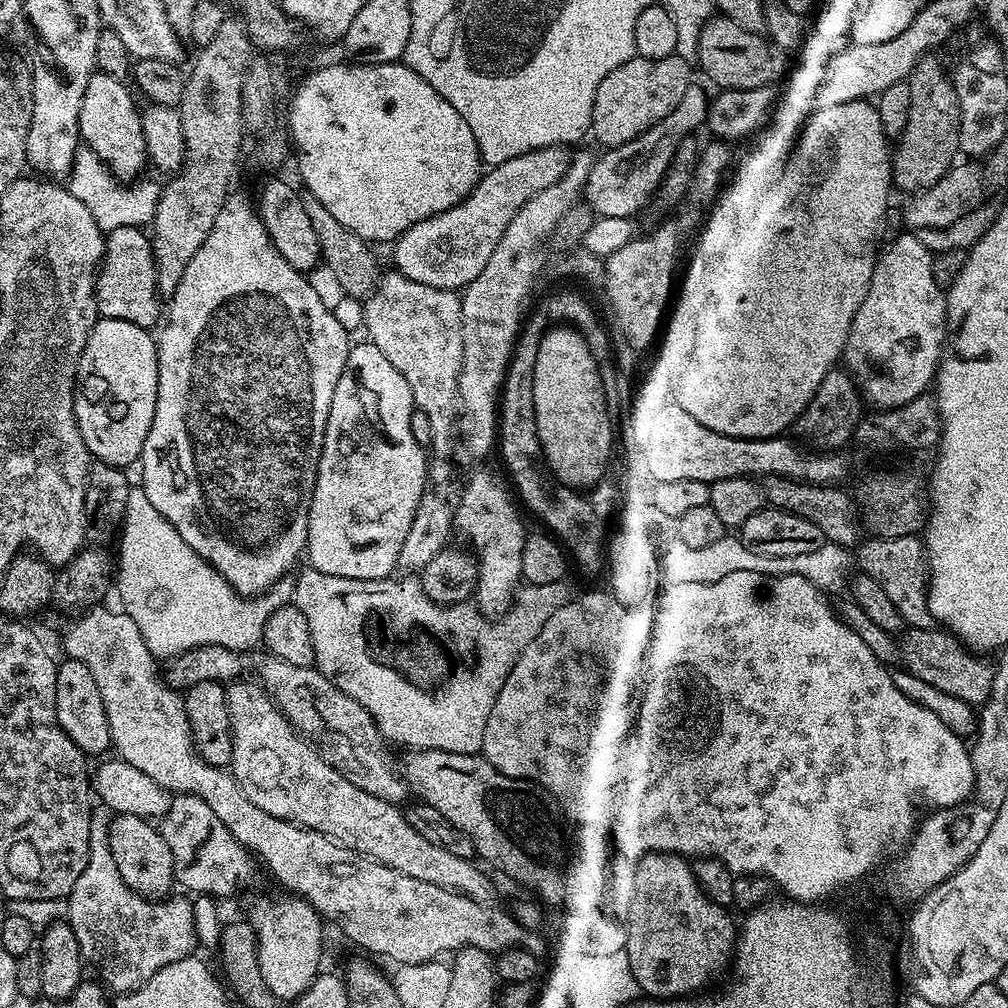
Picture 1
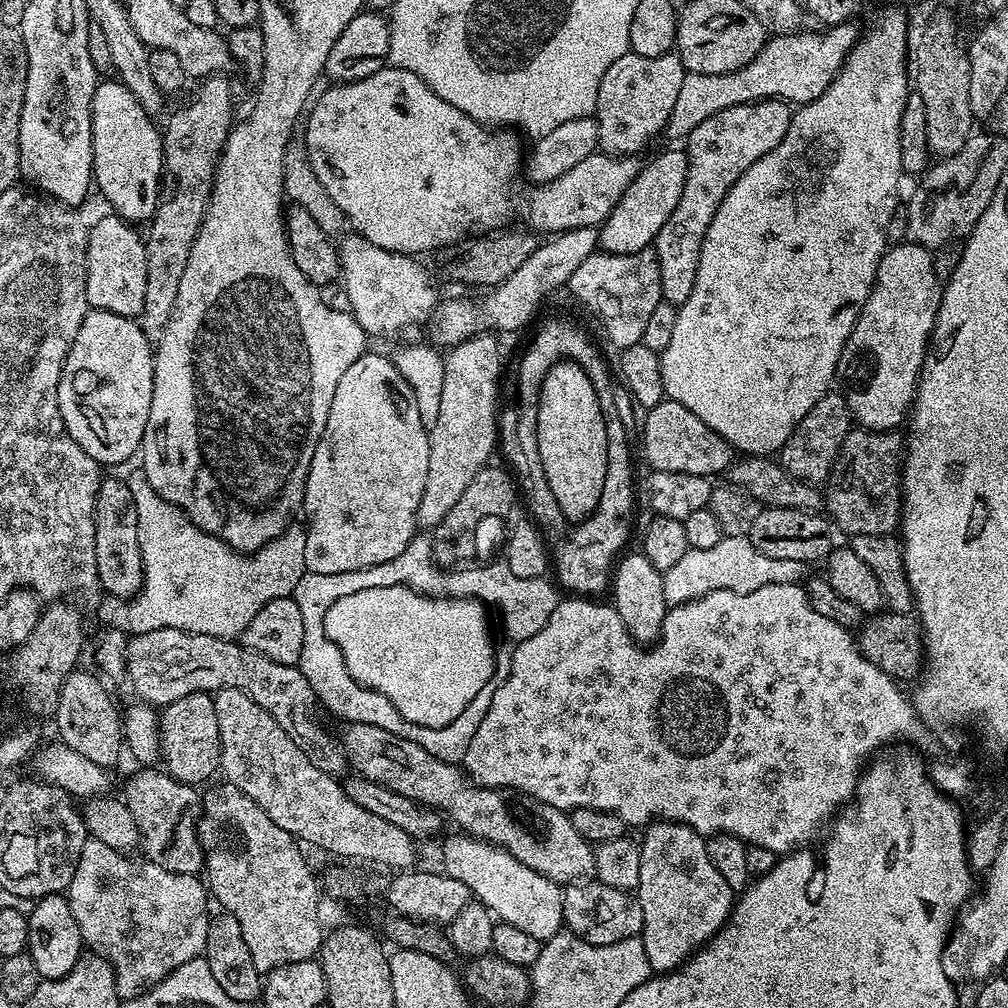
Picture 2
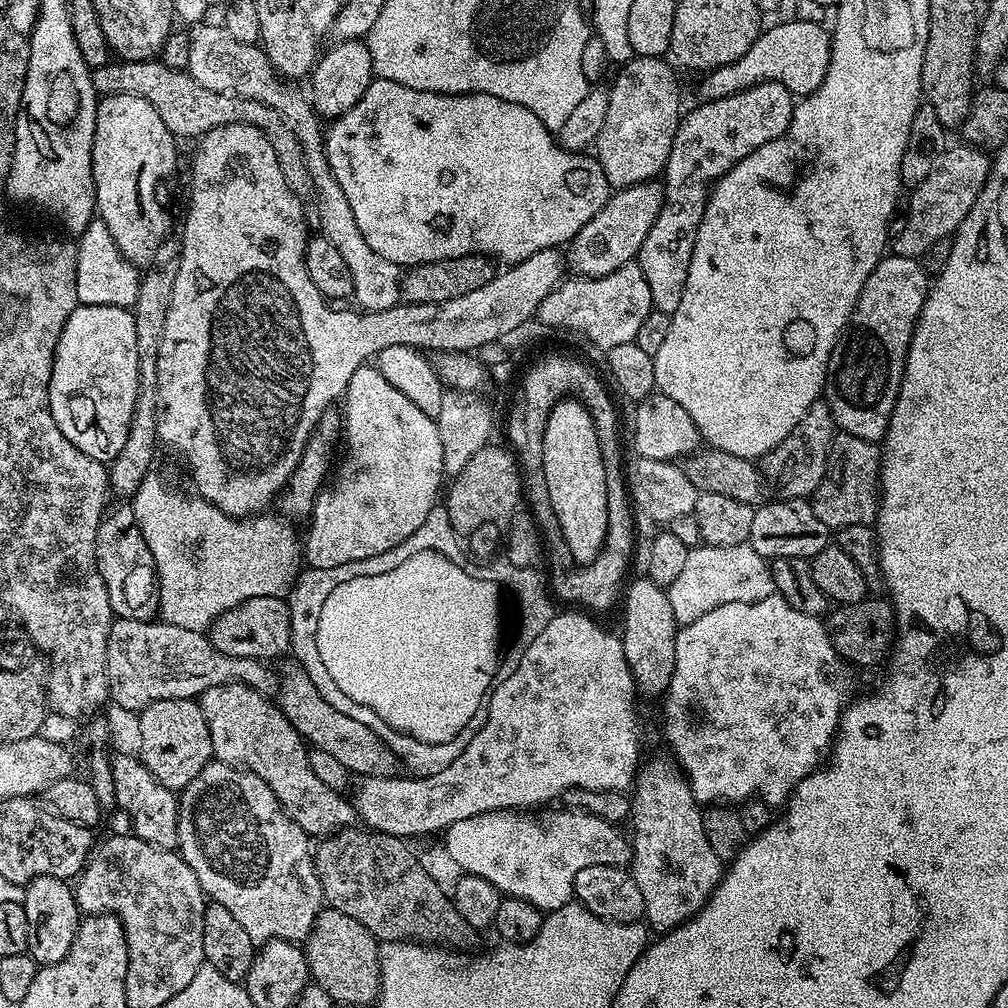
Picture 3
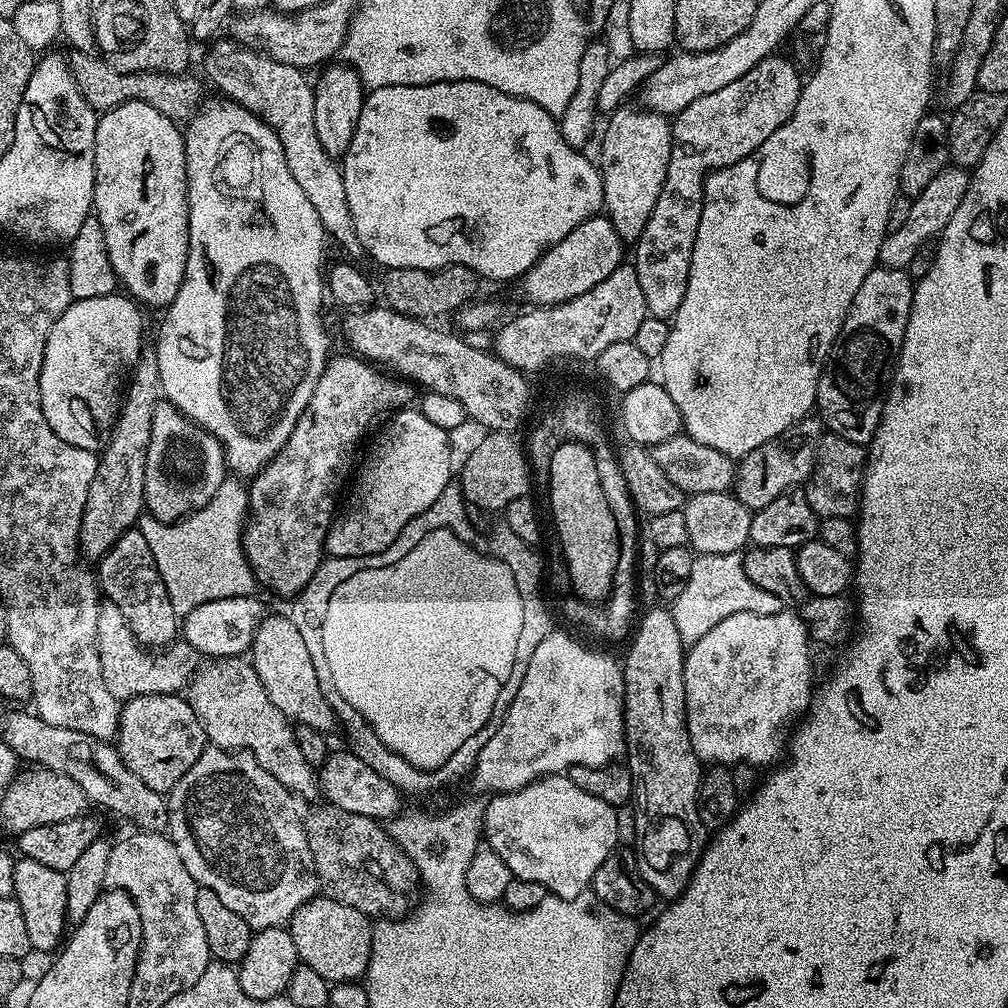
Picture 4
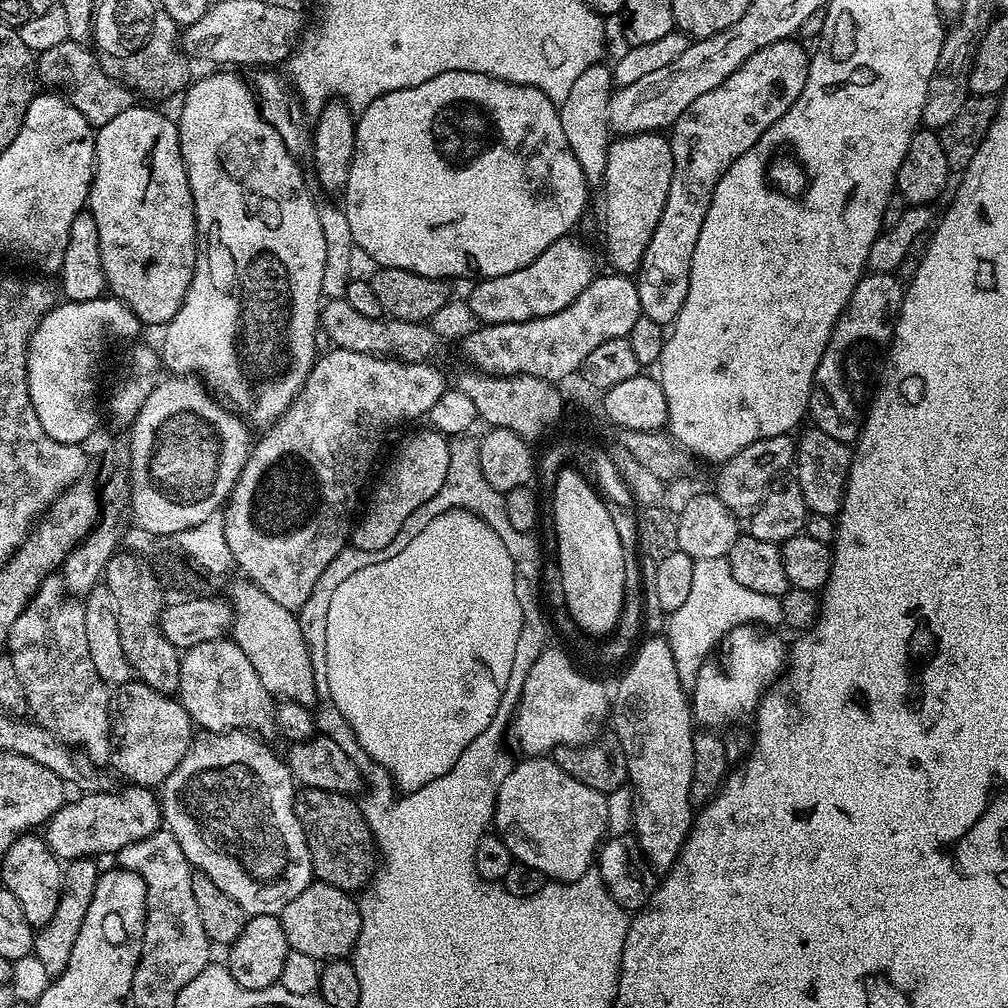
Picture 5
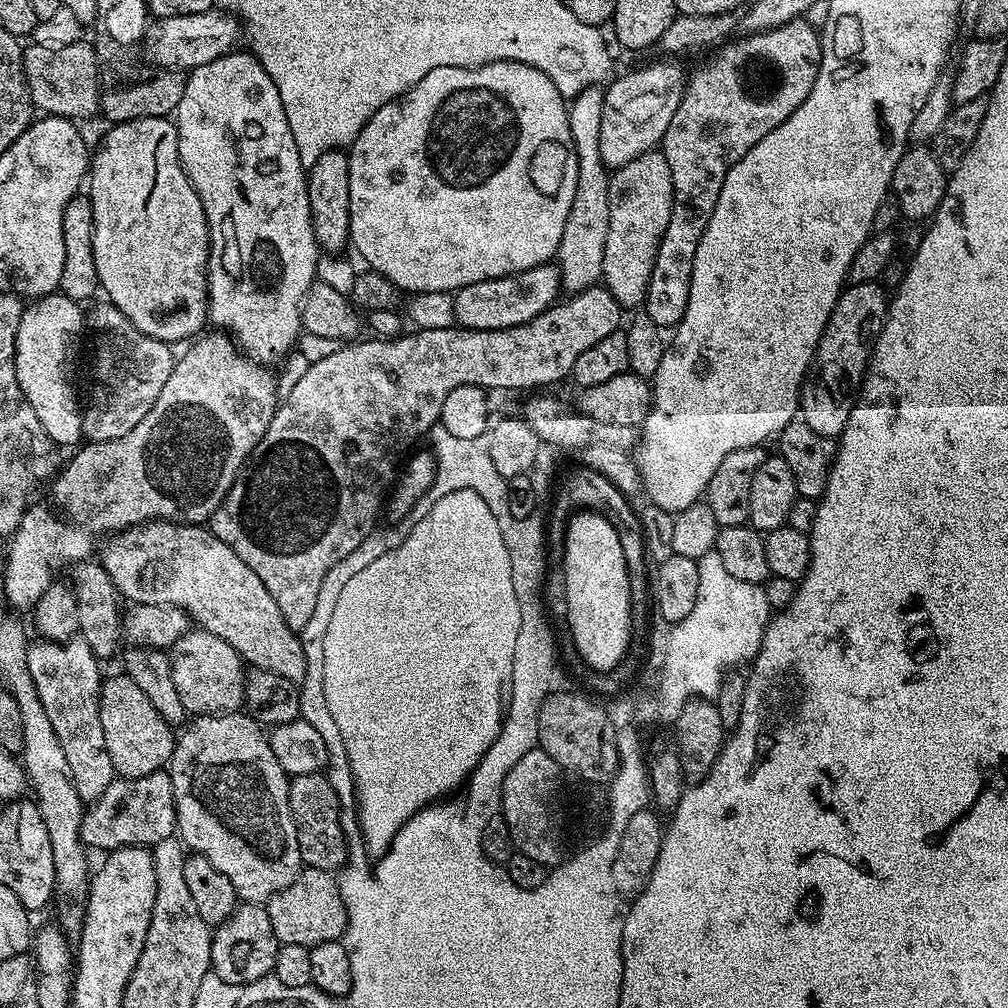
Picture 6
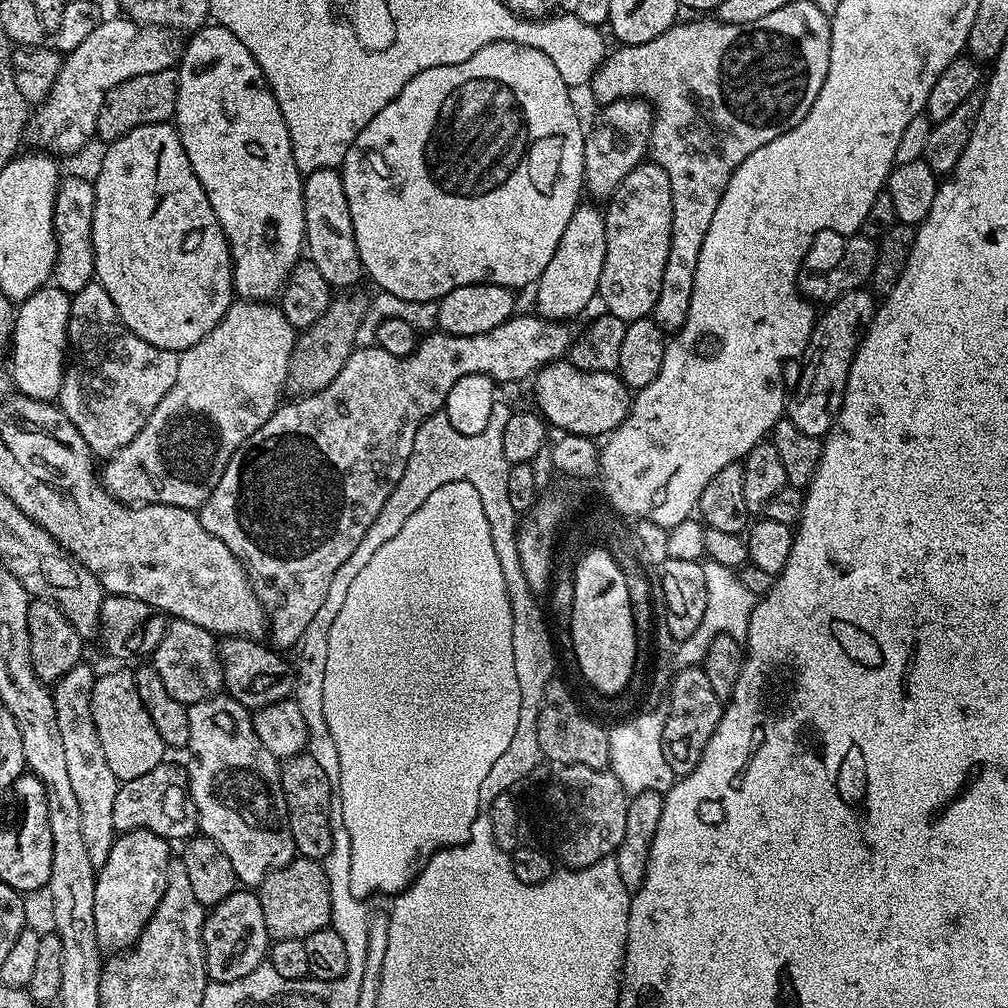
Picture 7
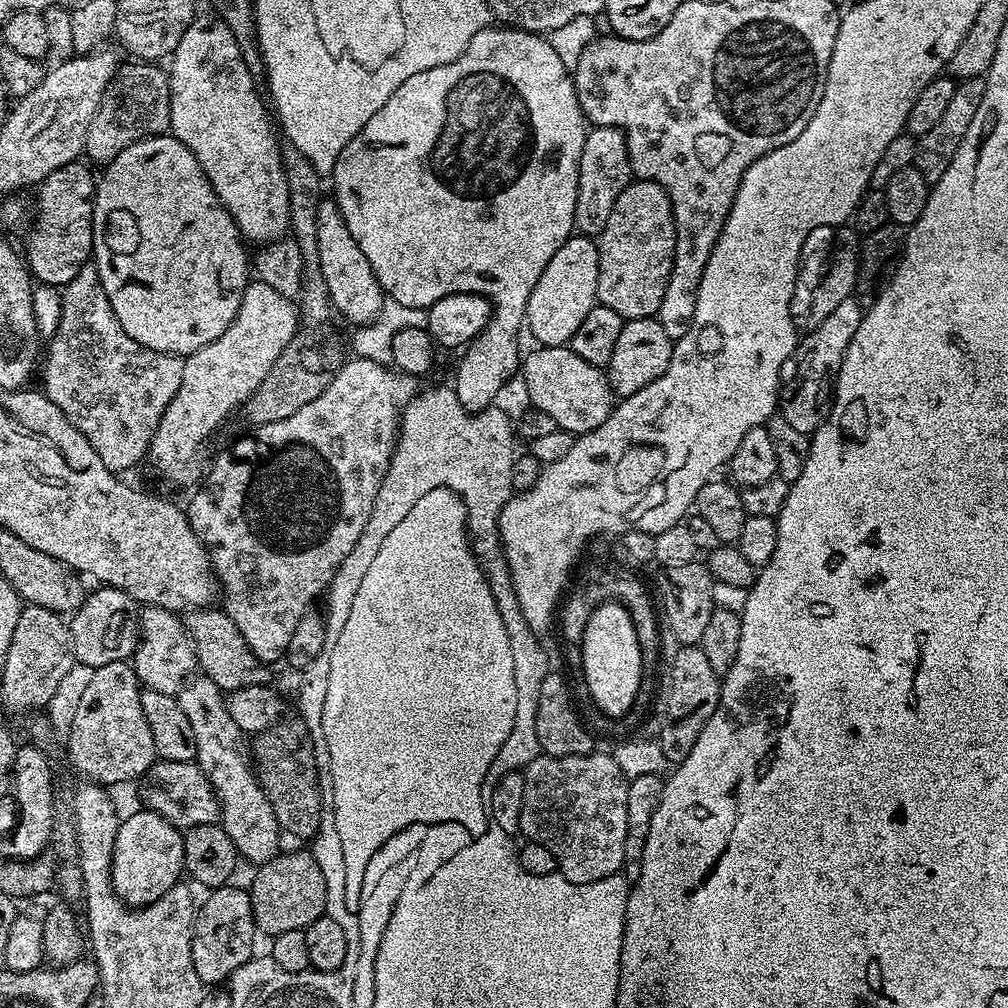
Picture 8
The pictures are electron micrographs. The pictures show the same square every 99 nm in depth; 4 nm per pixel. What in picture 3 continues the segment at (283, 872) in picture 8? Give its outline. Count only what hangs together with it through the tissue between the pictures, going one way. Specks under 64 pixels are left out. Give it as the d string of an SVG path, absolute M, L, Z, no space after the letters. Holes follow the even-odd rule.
M325 907L316 915L303 950L311 983L322 986L337 1005L375 1005L380 995L380 949L376 937L362 926L362 922L350 918L350 914Z

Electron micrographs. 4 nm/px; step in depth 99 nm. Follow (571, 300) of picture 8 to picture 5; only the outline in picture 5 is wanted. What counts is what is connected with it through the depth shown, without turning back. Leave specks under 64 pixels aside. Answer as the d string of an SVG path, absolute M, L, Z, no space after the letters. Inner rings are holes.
M599 62L590 66L576 79L568 97L559 105L559 121L562 122L562 130L565 131L566 140L570 143L574 156L578 159L583 176L594 188L599 187L605 178L608 147L612 141L609 100L613 91L614 81L611 67Z

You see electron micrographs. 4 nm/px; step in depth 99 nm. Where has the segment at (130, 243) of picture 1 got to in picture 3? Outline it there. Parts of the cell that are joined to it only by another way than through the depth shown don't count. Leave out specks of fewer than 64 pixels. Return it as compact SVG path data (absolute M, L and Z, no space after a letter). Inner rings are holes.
M93 218L86 230L78 233L76 246L76 298L80 304L90 306L118 306L131 309L138 298L141 269L130 263L118 250L118 242L114 242L110 230L106 230L106 222Z

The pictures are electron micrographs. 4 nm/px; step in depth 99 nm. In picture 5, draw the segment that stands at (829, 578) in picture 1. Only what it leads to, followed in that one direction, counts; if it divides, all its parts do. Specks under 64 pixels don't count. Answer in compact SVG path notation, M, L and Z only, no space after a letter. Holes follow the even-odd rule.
M702 558L694 566L694 583L690 585L690 594L686 603L678 606L667 617L668 632L666 639L678 666L678 678L685 686L695 685L700 668L709 659L712 648L719 649L729 632L745 626L763 626L772 630L784 624L779 596L758 594L741 583L731 574L731 568L725 558Z

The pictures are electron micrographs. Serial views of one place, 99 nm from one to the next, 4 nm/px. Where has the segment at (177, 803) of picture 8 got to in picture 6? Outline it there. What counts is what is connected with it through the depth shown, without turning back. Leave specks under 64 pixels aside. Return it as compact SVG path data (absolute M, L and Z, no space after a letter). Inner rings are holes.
M164 770L133 780L112 780L102 795L87 805L80 826L80 837L84 845L89 849L103 850L154 846L175 832L174 786Z

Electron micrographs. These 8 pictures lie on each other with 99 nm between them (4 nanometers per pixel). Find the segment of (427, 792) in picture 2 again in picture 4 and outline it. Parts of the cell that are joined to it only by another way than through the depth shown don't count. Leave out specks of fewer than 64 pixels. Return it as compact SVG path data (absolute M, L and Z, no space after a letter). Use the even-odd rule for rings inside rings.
M265 615L252 639L250 663L262 686L266 686L270 702L274 702L278 710L282 710L286 719L296 724L305 724L325 734L337 731L338 721L330 702L322 698L322 686L318 686L318 674L314 670L310 650L306 650L306 641L302 639L298 626L294 626L291 618L287 615Z

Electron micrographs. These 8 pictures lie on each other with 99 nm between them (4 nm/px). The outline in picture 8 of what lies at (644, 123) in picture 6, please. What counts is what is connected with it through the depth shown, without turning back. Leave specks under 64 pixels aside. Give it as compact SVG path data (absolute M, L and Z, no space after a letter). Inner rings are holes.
M610 126L593 127L585 135L582 146L580 173L578 174L578 198L574 206L575 231L582 236L599 237L600 232L606 226L606 221L610 219L610 210L614 210L614 202L618 194L632 179L632 167L628 161L628 147L624 133Z

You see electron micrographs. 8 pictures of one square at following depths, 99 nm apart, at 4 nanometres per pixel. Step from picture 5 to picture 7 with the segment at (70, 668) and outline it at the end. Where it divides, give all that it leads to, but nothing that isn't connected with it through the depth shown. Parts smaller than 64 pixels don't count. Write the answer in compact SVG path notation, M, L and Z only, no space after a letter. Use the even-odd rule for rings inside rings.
M84 662L75 664L64 677L55 681L51 694L54 698L54 711L58 718L58 730L62 733L62 747L66 753L66 771L70 773L70 787L74 789L74 795L78 798L78 810L82 810L82 842L86 842L86 854L90 854L90 862L99 870L106 862L106 854L114 839L112 811L118 781L114 770L106 766L106 754L102 754L102 742L98 742L98 734L92 717L94 672L91 672L86 664Z

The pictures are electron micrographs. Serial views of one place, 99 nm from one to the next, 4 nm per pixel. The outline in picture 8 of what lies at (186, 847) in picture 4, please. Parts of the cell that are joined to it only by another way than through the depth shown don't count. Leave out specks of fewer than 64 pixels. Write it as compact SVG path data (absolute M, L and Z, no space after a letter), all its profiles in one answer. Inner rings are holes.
M196 674L180 689L178 699L182 706L182 714L186 714L190 726L194 730L195 763L199 764L200 769L206 774L206 778L212 789L216 791L216 797L220 803L219 823L224 825L226 834L230 834L237 853L243 859L245 856L246 859L253 860L253 865L256 866L265 864L281 851L282 829L278 818L274 818L274 806L270 806L270 802L256 777L256 770L250 759L250 748L246 743L246 734L240 729L238 722L234 722L234 718L230 718L226 693L209 676Z

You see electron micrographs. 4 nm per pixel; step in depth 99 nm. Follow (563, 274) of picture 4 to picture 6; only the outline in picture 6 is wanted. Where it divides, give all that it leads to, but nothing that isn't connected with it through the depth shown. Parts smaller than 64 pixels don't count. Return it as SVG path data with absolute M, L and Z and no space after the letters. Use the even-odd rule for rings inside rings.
M555 263L534 266L525 272L517 272L515 276L490 278L486 282L474 282L470 286L460 288L454 293L452 301L454 310L450 316L459 327L470 330L502 330L522 326L547 308L557 303L562 287L560 270Z

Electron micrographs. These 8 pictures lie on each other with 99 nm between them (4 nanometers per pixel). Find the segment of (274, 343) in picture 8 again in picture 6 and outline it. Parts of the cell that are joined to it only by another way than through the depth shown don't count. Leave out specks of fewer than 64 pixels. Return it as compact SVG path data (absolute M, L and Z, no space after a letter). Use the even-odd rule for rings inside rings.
M212 330L209 336L203 336L193 339L185 347L189 348L184 353L182 351L179 353L170 379L166 382L166 386L162 386L162 394L158 394L158 402L154 402L150 414L146 414L146 418L142 418L142 422L138 422L138 426L134 426L134 430L130 430L130 434L122 434L122 438L114 438L113 440L88 442L77 447L73 451L77 452L73 454L72 461L65 468L63 465L59 469L58 475L55 477L57 480L52 489L49 490L48 497L45 500L38 501L39 499L37 499L35 502L29 503L28 509L20 515L16 530L11 533L9 539L12 541L8 544L8 561L4 564L4 596L13 604L13 606L11 605L13 609L35 609L38 598L42 598L42 594L54 583L52 572L58 571L63 564L69 563L68 565L71 565L73 562L83 562L89 559L93 555L92 543L99 536L104 538L109 534L123 532L147 524L149 520L172 520L176 524L199 525L211 521L212 515L216 513L216 507L226 498L226 494L230 490L234 478L240 473L244 461L248 459L256 443L262 438L262 434L266 434L278 407L278 396L276 400L276 380L268 373L271 371L265 365L257 364L248 356L242 355L236 341L231 336L220 330Z

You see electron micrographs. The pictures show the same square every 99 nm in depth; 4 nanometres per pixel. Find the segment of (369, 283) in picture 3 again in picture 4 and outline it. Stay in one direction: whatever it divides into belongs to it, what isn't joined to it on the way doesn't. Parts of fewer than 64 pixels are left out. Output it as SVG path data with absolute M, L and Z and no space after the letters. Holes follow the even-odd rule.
M231 38L217 39L204 56L204 72L216 83L217 93L238 102L241 108L249 108L264 123L276 131L276 137L294 174L294 182L302 186L302 194L310 198L310 206L318 213L325 233L332 236L348 252L361 251L356 237L350 206L346 202L346 186L341 165L322 150L318 142L318 130L314 127L314 88L301 69L271 60L263 52L256 52L237 44Z

